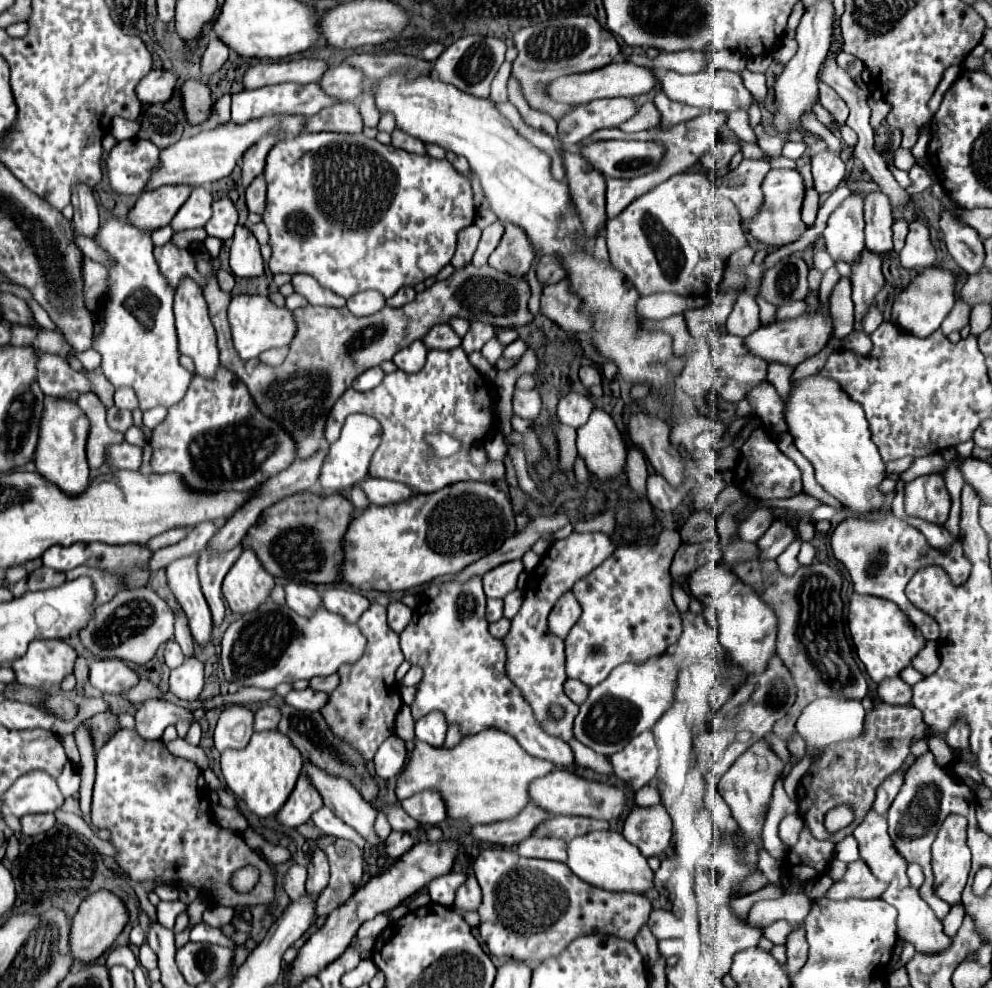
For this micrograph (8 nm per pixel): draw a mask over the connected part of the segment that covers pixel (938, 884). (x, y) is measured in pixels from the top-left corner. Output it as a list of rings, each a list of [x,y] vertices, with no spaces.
[[[950,814],[944,824],[938,830],[938,836],[932,844],[932,868],[934,868],[934,890],[938,898],[948,902],[950,906],[956,906],[962,898],[962,890],[968,880],[970,872],[970,848],[966,844],[966,830],[968,830],[968,820],[958,814]]]

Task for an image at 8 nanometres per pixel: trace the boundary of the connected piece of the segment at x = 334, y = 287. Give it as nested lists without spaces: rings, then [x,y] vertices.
[[[306,132],[302,138],[290,140],[290,142],[278,142],[266,158],[264,178],[268,184],[268,198],[266,198],[266,210],[262,214],[262,220],[270,234],[270,248],[272,258],[268,262],[270,270],[286,272],[286,274],[310,274],[314,276],[322,288],[332,290],[334,294],[342,298],[350,298],[364,290],[376,290],[384,298],[390,298],[398,292],[402,286],[414,286],[418,282],[424,282],[430,276],[436,276],[454,256],[458,232],[474,222],[474,204],[472,204],[472,188],[468,178],[458,174],[448,160],[434,160],[430,156],[418,156],[410,154],[406,150],[398,150],[394,146],[380,144],[378,140],[370,140],[364,134],[334,134],[334,132]]]

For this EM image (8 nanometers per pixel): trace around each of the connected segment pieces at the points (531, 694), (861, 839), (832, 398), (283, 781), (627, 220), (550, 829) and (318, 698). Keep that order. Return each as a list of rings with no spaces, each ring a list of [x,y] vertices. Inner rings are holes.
[[[572,532],[562,540],[554,540],[548,552],[542,556],[540,564],[532,572],[528,572],[524,588],[524,604],[520,612],[512,618],[510,636],[504,638],[508,652],[508,678],[522,690],[522,696],[530,702],[538,722],[542,722],[542,728],[546,728],[548,734],[560,736],[566,742],[572,738],[572,722],[578,714],[578,706],[564,694],[562,688],[566,680],[564,642],[548,632],[546,618],[554,608],[556,600],[562,594],[566,594],[578,578],[590,574],[594,566],[600,566],[600,562],[604,562],[614,552],[614,548],[616,546],[612,544],[612,540],[602,532]],[[550,706],[562,706],[564,716],[552,718]]]
[[[870,810],[870,814],[866,814],[864,822],[856,826],[854,830],[854,838],[858,840],[860,846],[860,856],[862,860],[868,864],[868,868],[872,870],[872,874],[886,882],[888,888],[882,894],[882,900],[886,900],[888,904],[892,904],[898,910],[898,936],[912,942],[916,946],[916,950],[920,952],[938,952],[944,950],[946,946],[950,946],[952,938],[948,938],[942,932],[942,922],[934,916],[934,912],[930,910],[930,906],[926,906],[926,902],[920,898],[918,890],[910,886],[908,876],[906,876],[906,860],[894,850],[894,844],[890,842],[888,836],[888,824],[884,816],[878,816]]]
[[[822,374],[794,380],[784,398],[784,416],[796,448],[814,466],[816,480],[828,494],[858,514],[884,506],[884,496],[876,490],[884,480],[884,462],[870,440],[862,406],[854,402],[836,380],[824,378]]]
[[[254,732],[248,746],[242,750],[226,750],[222,752],[222,774],[226,780],[226,788],[238,796],[252,814],[260,818],[268,818],[286,804],[288,796],[292,794],[296,780],[302,772],[302,754],[298,748],[292,746],[290,738],[272,732]]]
[[[684,172],[670,176],[666,182],[636,198],[630,206],[626,206],[626,210],[606,222],[606,242],[614,266],[618,266],[618,270],[634,282],[642,296],[656,292],[674,292],[680,296],[698,294],[710,278],[722,280],[728,256],[746,246],[736,206],[728,200],[716,200],[714,182],[708,172]]]
[[[554,816],[546,826],[540,826],[534,834],[550,834],[556,838],[564,838],[570,842],[570,838],[576,838],[580,834],[586,834],[590,830],[608,830],[610,822],[598,820],[598,818],[586,818],[586,816]]]
[[[312,688],[306,690],[290,690],[284,696],[284,702],[296,710],[306,710],[306,712],[316,712],[326,704],[328,694],[326,692],[316,692]]]

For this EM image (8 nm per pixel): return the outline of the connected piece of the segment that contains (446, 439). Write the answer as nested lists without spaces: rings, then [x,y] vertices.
[[[438,434],[434,438],[428,438],[426,442],[430,442],[432,450],[438,454],[438,456],[450,456],[454,452],[458,452],[458,440],[450,438],[448,434]]]

